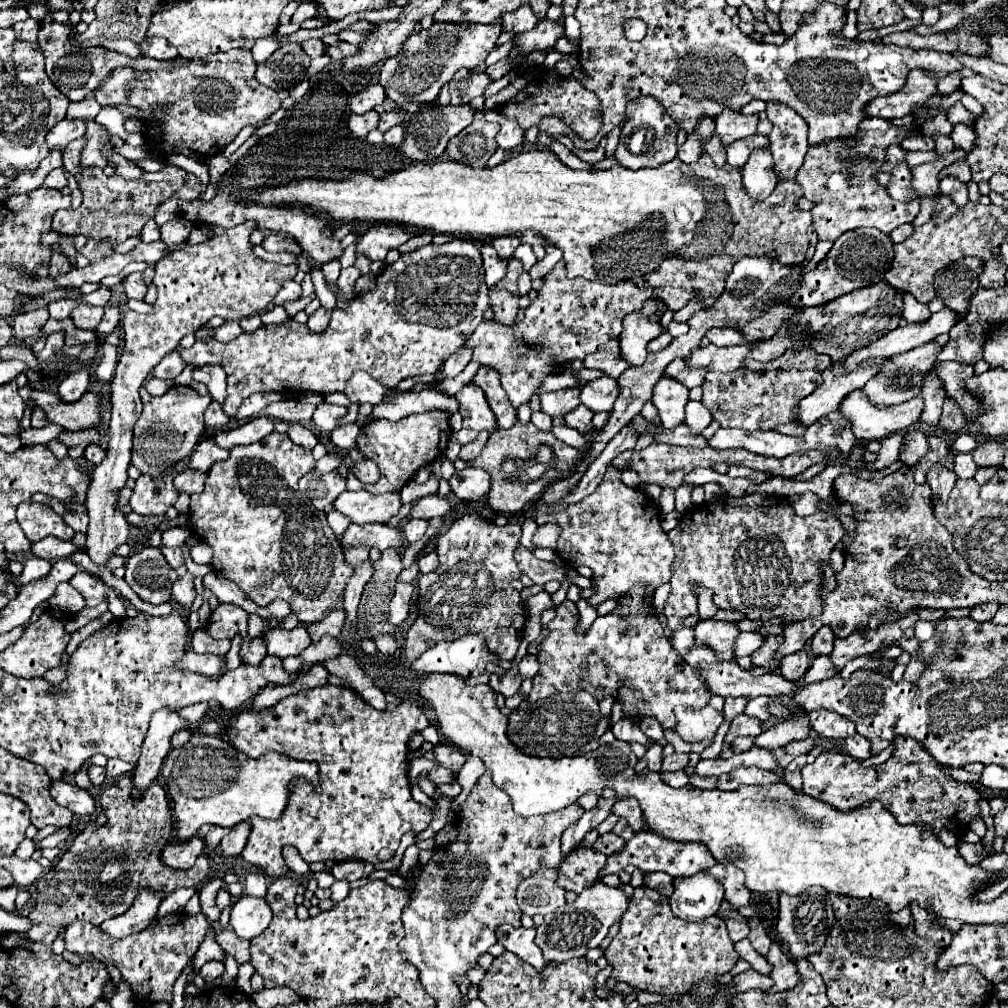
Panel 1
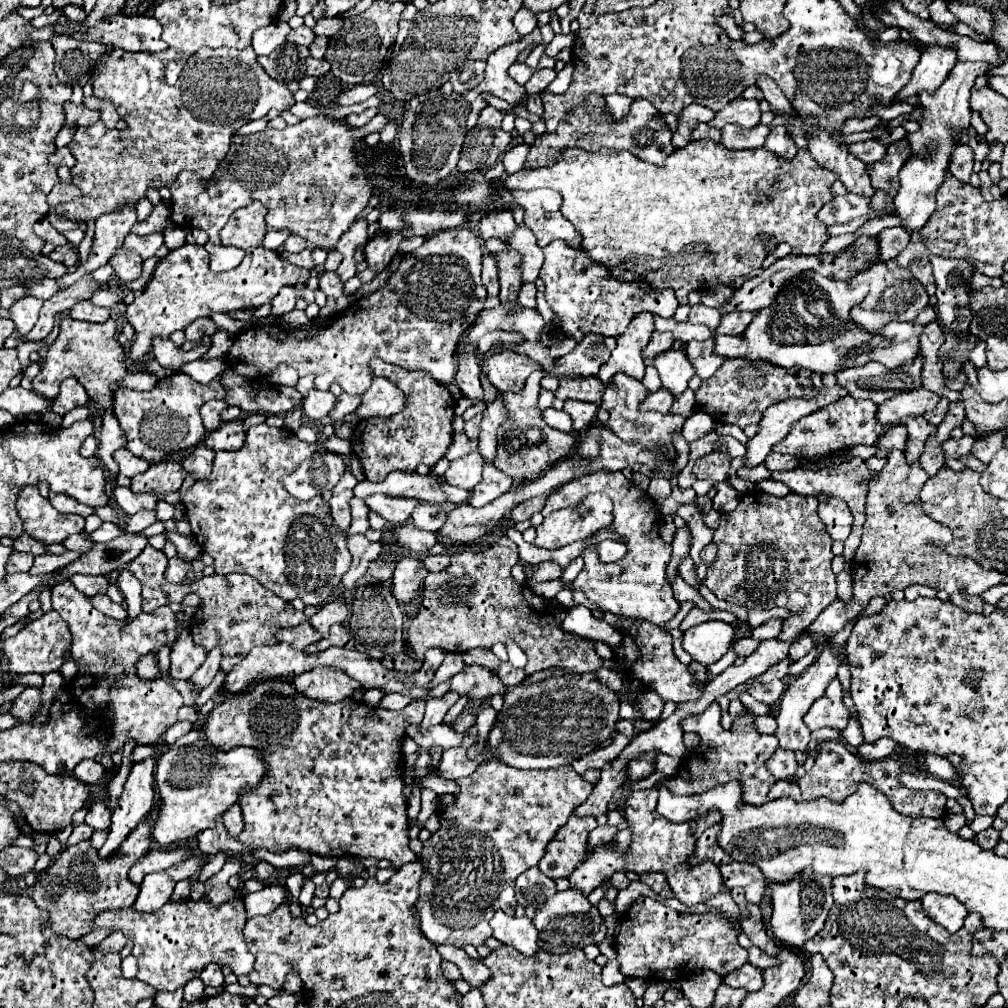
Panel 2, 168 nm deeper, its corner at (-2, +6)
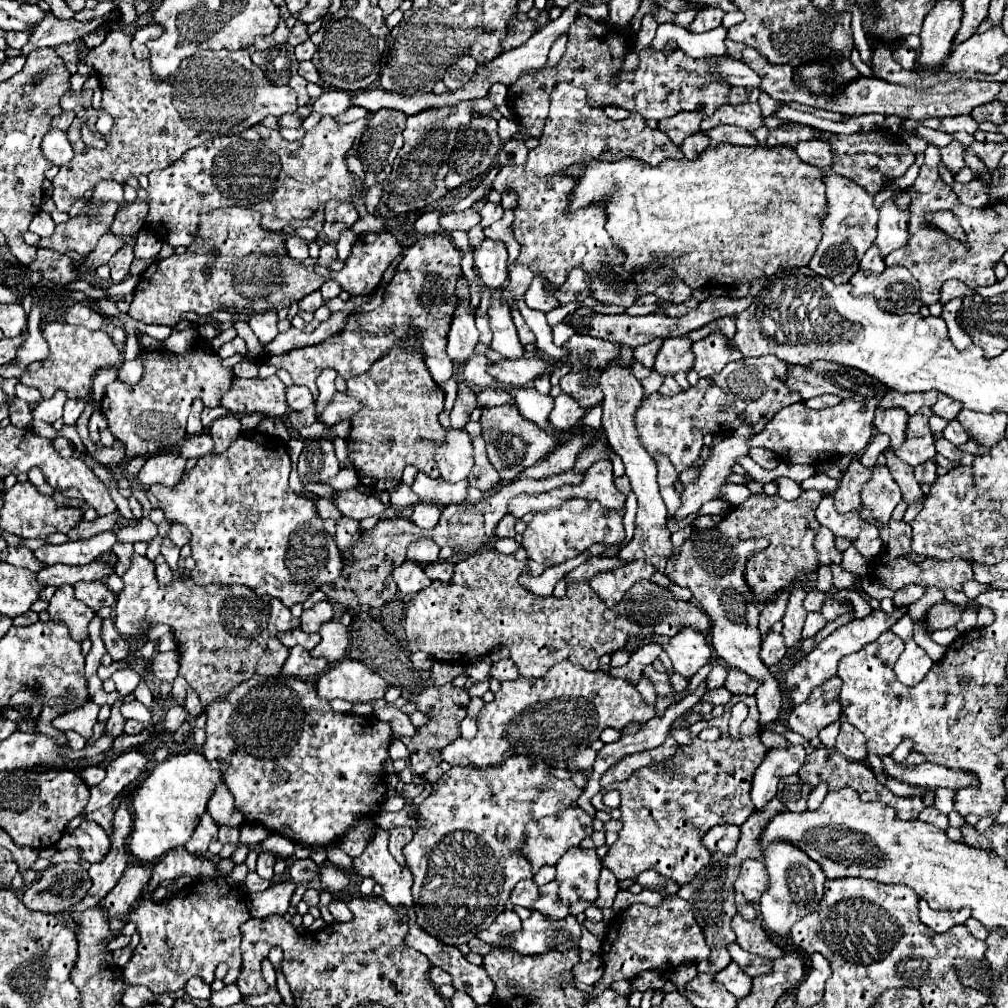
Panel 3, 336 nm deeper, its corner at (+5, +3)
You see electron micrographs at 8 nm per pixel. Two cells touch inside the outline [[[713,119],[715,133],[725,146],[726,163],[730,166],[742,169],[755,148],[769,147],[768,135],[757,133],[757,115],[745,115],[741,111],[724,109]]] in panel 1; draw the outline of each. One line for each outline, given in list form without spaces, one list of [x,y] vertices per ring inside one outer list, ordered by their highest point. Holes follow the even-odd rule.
[[[724,109],[718,117],[713,119],[715,133],[718,134],[725,147],[730,146],[731,142],[757,133],[757,124],[759,124],[757,115],[745,115],[741,111],[729,109]]]
[[[751,134],[750,137],[731,142],[730,146],[725,147],[726,163],[732,167],[742,169],[755,148],[763,149],[767,147],[769,147],[768,135]]]

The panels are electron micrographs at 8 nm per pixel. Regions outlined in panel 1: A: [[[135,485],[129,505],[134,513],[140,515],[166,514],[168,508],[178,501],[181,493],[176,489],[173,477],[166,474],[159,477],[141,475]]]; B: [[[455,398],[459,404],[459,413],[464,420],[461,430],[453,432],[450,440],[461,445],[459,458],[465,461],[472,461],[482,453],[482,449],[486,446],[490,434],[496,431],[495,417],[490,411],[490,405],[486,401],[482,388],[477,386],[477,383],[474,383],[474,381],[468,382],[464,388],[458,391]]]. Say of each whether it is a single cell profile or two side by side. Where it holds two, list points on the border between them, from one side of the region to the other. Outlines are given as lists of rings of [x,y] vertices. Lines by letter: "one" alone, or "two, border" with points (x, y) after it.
A: one
B: two, border (491, 432), (483, 429), (474, 439), (461, 445)

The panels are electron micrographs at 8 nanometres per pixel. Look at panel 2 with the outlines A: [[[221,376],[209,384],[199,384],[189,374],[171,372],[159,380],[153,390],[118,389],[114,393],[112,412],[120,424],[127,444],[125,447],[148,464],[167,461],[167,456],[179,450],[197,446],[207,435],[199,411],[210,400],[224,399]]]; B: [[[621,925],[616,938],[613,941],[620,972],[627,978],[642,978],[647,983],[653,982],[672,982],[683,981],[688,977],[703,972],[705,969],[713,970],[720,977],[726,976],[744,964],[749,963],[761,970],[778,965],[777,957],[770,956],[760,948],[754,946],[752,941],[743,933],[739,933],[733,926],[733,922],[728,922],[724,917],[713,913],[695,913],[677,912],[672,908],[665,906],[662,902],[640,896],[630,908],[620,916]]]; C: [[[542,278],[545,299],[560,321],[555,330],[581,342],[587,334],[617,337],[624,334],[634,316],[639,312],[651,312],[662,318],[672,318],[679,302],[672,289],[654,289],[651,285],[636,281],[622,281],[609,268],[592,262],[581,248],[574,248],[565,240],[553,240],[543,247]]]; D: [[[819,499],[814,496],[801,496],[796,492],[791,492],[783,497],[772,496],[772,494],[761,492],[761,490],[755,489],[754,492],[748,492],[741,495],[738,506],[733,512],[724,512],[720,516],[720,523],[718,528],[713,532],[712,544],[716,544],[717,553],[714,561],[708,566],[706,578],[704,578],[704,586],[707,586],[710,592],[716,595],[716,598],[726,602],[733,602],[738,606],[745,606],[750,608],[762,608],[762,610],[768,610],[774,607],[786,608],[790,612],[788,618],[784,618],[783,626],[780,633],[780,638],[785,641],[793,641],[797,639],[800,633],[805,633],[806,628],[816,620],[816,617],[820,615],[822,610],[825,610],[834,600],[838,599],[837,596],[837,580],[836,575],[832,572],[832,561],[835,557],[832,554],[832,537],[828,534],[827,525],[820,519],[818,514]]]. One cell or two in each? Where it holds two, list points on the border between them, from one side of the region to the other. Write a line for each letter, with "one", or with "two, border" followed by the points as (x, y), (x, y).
A: one
B: two, border (739, 933), (737, 941), (747, 952), (748, 962)
C: one
D: one

